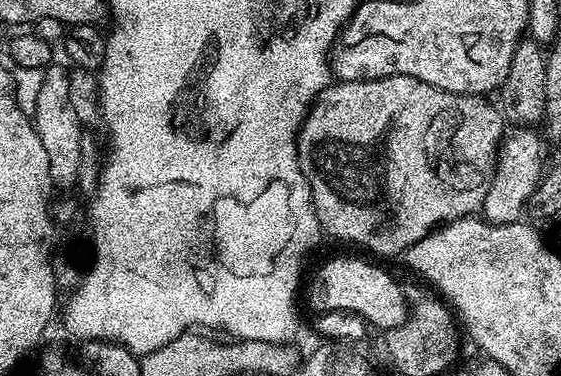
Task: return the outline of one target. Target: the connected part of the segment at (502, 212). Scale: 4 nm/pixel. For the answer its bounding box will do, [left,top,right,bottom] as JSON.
[481,126,545,224]

